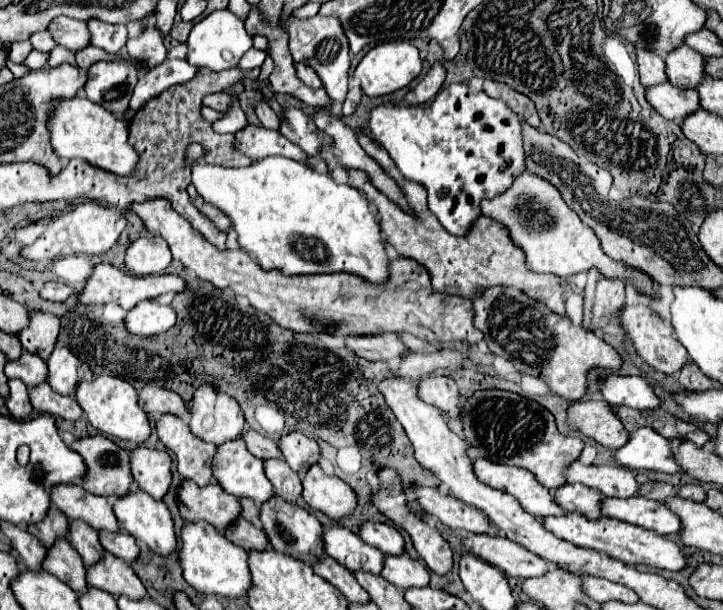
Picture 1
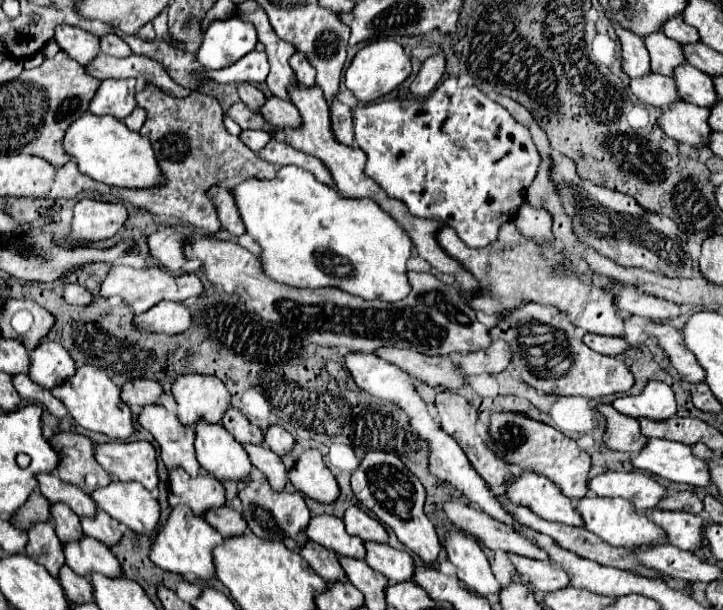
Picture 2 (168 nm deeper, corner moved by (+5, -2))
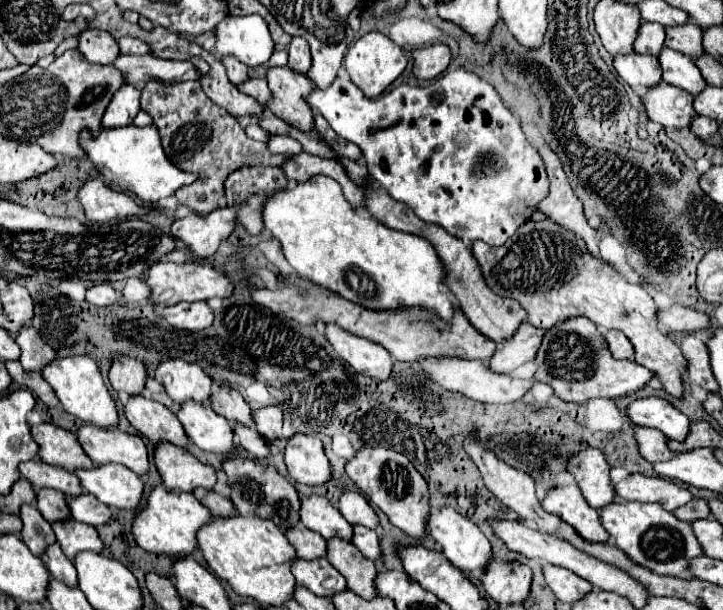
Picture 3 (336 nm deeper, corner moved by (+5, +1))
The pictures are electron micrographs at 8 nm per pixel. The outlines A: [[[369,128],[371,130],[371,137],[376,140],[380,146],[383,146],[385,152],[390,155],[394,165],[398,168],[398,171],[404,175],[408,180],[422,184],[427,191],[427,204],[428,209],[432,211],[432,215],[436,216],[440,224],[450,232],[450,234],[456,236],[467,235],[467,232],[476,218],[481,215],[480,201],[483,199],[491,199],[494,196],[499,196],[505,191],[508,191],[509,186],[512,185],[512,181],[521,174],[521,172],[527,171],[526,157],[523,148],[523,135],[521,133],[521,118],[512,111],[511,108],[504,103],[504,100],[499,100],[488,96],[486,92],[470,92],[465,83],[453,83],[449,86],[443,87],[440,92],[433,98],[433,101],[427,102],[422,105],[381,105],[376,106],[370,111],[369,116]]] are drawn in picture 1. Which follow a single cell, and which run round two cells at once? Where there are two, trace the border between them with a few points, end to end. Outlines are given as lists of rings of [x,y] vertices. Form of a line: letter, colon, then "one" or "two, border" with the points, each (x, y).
A: one

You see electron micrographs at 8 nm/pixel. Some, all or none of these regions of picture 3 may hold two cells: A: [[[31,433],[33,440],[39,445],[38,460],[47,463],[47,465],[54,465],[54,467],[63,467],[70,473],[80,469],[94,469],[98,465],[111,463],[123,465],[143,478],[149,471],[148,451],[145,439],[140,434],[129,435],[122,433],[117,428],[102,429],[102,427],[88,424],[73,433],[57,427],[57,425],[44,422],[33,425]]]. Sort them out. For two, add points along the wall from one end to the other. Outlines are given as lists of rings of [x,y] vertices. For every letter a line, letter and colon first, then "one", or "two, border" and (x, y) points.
A: two, border (76, 433), (76, 440), (82, 450), (97, 465)

